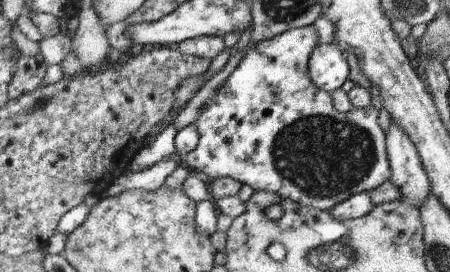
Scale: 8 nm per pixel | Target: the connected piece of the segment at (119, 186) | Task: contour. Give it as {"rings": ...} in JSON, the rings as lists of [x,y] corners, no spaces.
{"rings":[[[166,157],[147,169],[134,169],[133,172],[119,176],[107,190],[107,196],[115,197],[127,190],[140,189],[148,192],[157,191],[164,186],[164,180],[183,163]]]}

